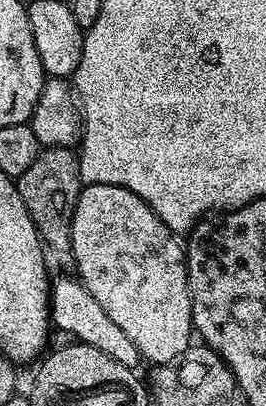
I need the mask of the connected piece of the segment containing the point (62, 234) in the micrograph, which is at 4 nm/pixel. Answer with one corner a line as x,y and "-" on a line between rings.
64,147
39,148
36,163
24,171
24,175
16,178
20,191
20,199
24,199
24,207
28,207
28,215
32,215
32,223
36,227
49,260
58,265
74,265
72,251
72,218
76,211
78,197
84,188
78,170
78,154
74,149

